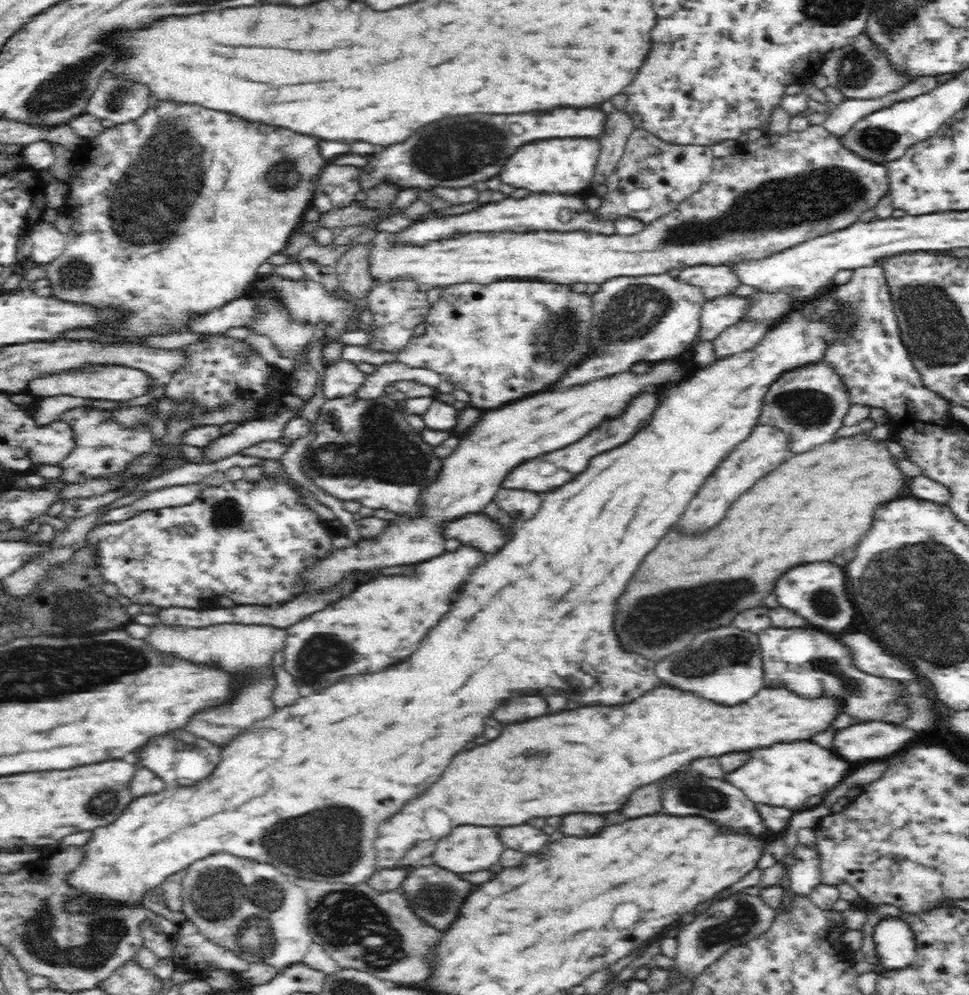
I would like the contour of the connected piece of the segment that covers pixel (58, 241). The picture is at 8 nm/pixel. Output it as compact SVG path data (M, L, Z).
M38 221L30 226L27 231L27 238L32 243L30 263L32 265L47 265L57 259L68 244L67 236L58 231L52 223Z

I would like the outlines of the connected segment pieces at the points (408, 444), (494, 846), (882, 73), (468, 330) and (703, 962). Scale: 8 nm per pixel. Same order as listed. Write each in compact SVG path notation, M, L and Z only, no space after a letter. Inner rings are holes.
M352 394L344 398L326 399L314 424L315 438L304 452L301 470L323 492L341 501L356 500L368 508L384 508L408 520L418 520L426 513L426 490L439 477L443 458L435 454L435 447L421 437L398 410L397 401L388 395L378 400L358 399Z
M460 826L454 828L452 834L446 832L436 841L436 846L432 854L434 863L441 868L450 870L456 874L466 874L466 872L478 872L494 866L504 852L504 844L498 838L498 828L492 826Z
M866 33L860 34L852 44L843 46L840 50L828 51L818 68L820 74L824 74L830 87L836 87L845 99L871 100L883 98L888 92L906 86L909 82L904 76L896 76L888 66L888 59L876 45L872 44Z
M502 280L492 284L464 282L441 289L440 298L430 305L424 334L410 339L404 348L394 350L396 360L412 368L433 370L456 390L468 392L476 408L500 408L506 402L540 392L560 380L568 366L576 366L578 360L584 360L590 354L595 318L594 298L588 293L576 294L570 286L520 280ZM548 310L556 310L558 314L550 316L546 322L540 322Z
M736 894L734 898L720 900L680 930L676 937L677 955L674 958L676 963L673 970L683 976L697 977L731 948L757 939L774 923L775 910L767 905L759 895Z

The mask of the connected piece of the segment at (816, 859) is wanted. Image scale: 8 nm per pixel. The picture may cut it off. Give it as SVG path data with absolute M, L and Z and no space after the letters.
M800 844L794 848L792 854L796 862L788 867L790 881L788 888L794 892L794 895L809 898L811 890L821 883L820 856L816 854L816 850Z

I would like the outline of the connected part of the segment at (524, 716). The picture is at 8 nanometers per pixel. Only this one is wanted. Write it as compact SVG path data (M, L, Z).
M522 696L522 698L510 698L506 704L494 710L494 718L500 722L524 722L534 716L546 714L548 706L546 700L540 696Z

